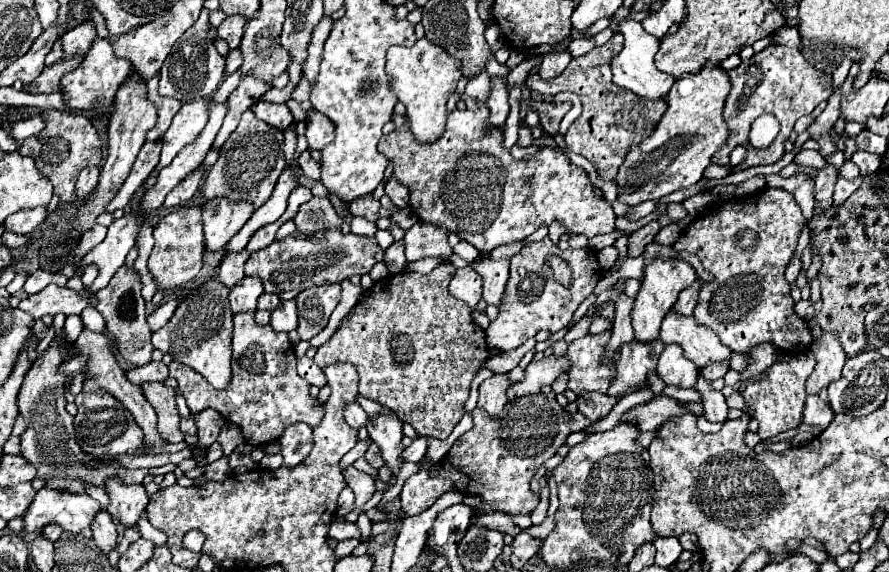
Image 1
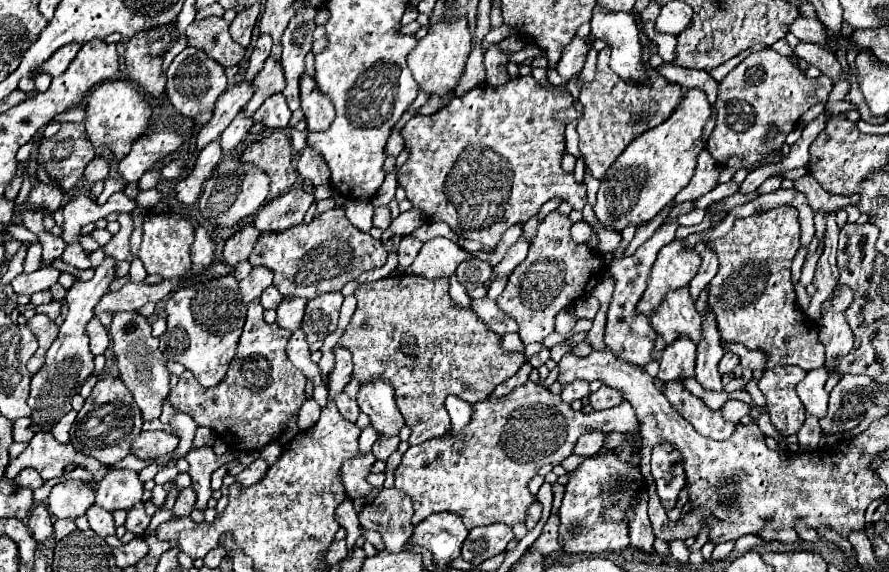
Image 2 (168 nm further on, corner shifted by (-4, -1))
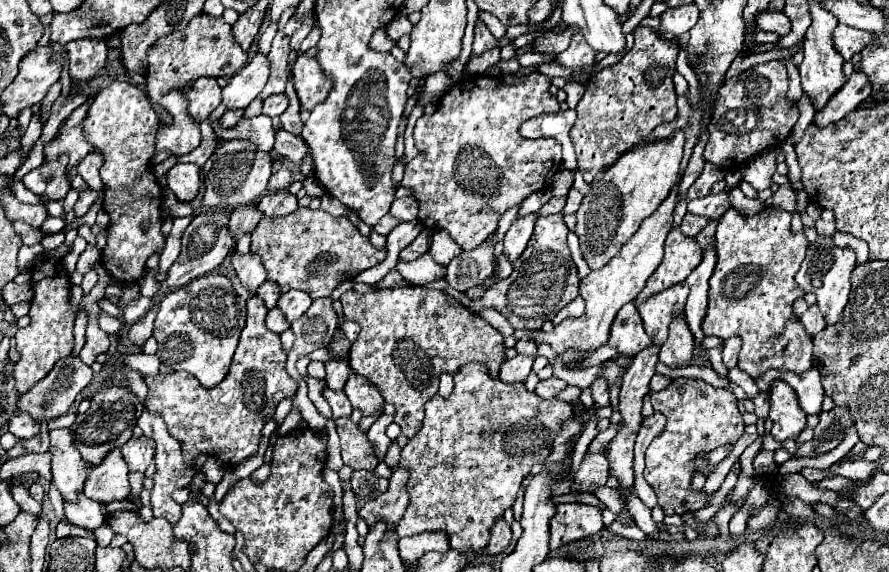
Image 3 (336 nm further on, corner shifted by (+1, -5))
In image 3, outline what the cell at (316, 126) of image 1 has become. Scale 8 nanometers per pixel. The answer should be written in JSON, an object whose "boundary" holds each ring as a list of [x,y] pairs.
{"boundary":[[[299,53],[291,73],[293,73],[293,83],[303,109],[311,111],[317,103],[321,103],[327,97],[329,89],[333,87],[333,83],[325,79],[325,73],[317,65],[317,59],[307,57],[305,53]]]}

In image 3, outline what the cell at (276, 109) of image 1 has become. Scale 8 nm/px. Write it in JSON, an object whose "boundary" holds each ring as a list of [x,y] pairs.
{"boundary":[[[285,93],[267,97],[263,101],[263,115],[267,115],[267,117],[279,117],[287,109],[287,105],[289,105],[289,99],[287,99]]]}

